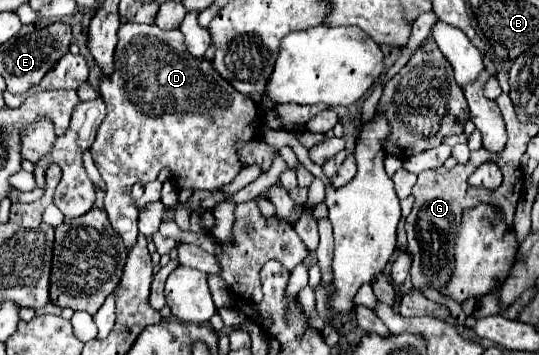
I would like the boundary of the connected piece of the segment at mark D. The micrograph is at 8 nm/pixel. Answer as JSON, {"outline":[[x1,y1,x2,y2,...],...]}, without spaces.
{"outline":[[125,22,119,26,119,42,117,42,117,48,115,48,115,68,109,76,101,76,101,82,99,82,99,92,101,92,101,98,107,106,107,116,103,120,103,124,99,126,99,132,97,132,97,138,91,146,91,154,93,154,93,160,95,160,95,166,101,174,101,178,105,180,105,210,109,214,109,220,113,224,113,228,121,234,123,242,127,248,131,248,131,244,135,242,139,230,137,230,137,216,139,216,139,210,137,206,131,204,131,186,139,180,139,182,149,182,149,180,155,180,157,174,163,170,163,168,169,168,171,170,171,176,173,176,173,184,179,188,179,190,221,190,223,186,231,184,233,178,239,174,243,162,239,160,239,150,237,146,239,144,247,144,251,142,253,138,259,136,261,132,261,112,257,108,257,104,251,100,251,96,245,96,245,94,239,94,235,92,235,88,223,80,223,76,219,76,219,72,211,66,211,60,205,60,205,58,195,58,191,54,187,54,187,48,185,48,185,42,183,42,183,34,179,30,161,30,157,28,155,24,137,24,137,22]]}

